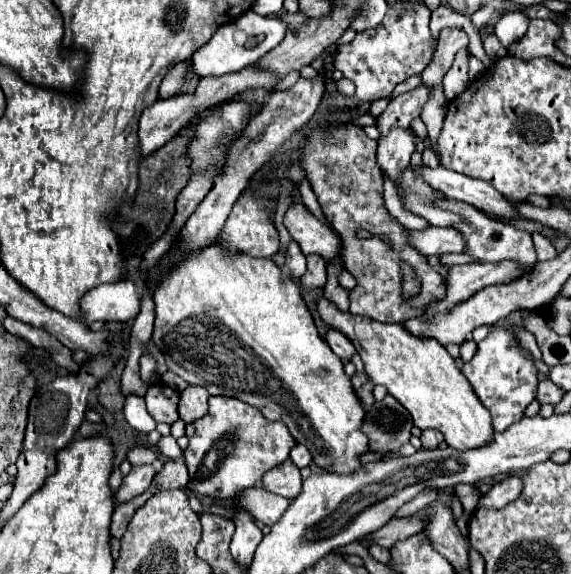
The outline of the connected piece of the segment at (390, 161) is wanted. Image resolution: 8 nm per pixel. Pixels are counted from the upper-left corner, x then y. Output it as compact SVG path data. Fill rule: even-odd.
M394 127L390 135L378 139L378 155L376 155L378 167L384 175L392 179L394 185L400 181L402 171L410 165L410 155L414 153L414 149L416 143L410 129Z

